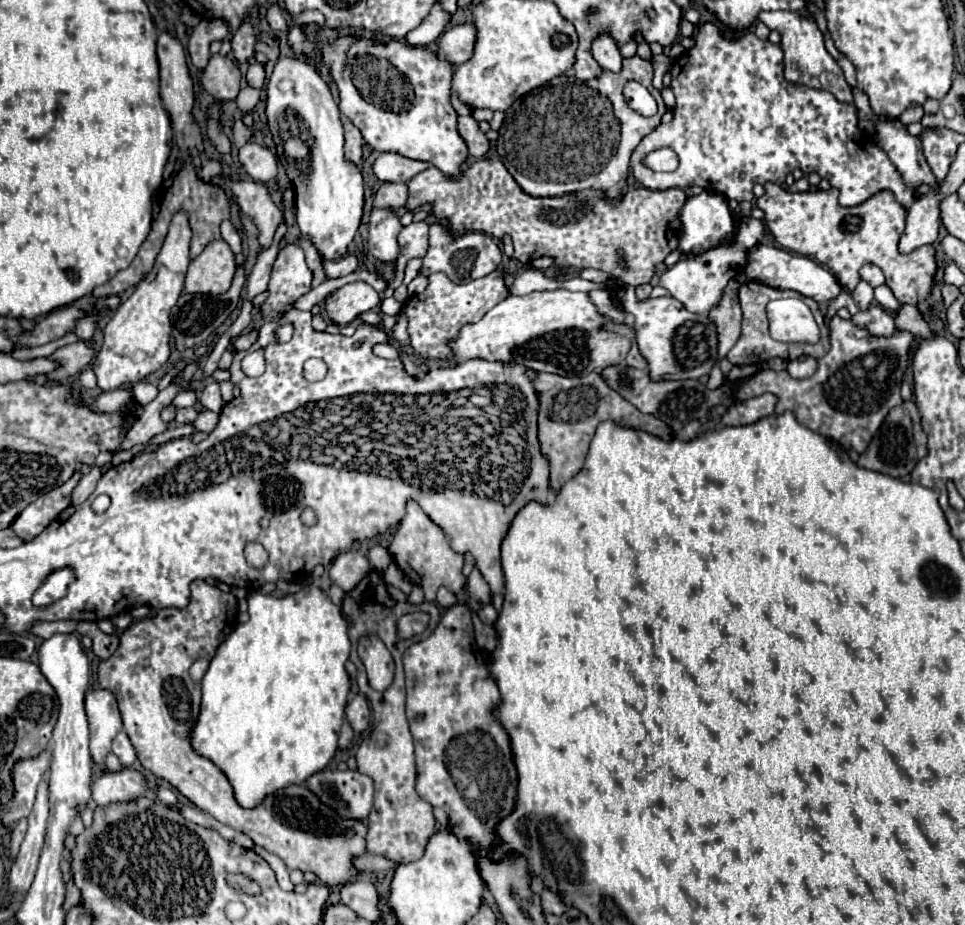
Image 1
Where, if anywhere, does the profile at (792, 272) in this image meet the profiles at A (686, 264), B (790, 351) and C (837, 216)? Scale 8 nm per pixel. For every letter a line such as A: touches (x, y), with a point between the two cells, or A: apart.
A: touches (747, 258)
B: touches (761, 283)
C: touches (815, 261)

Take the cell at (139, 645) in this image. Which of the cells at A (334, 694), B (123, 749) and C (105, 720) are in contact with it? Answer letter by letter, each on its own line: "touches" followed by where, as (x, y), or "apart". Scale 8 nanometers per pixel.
A: touches (219, 767)
B: touches (131, 744)
C: touches (116, 702)

